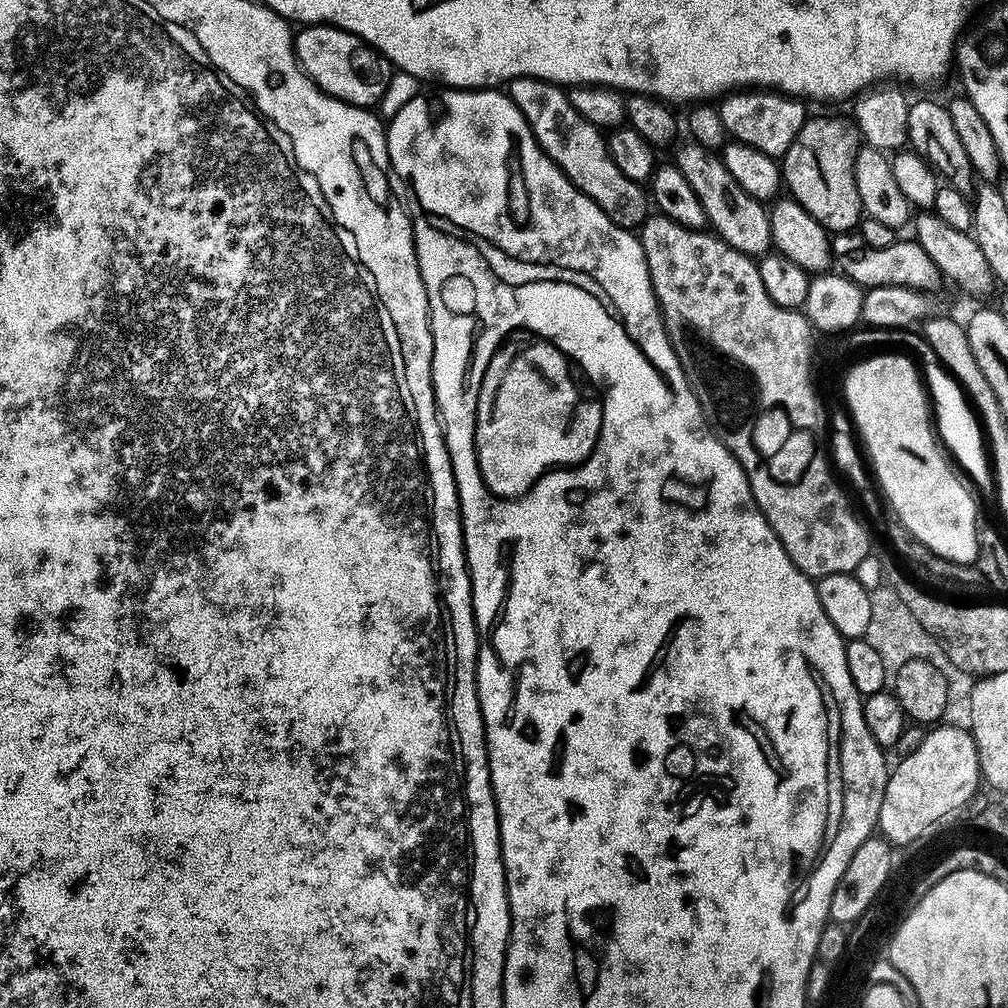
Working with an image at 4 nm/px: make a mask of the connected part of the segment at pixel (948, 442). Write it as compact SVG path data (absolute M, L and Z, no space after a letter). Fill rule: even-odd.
M936 366L936 369L933 370L932 377L927 377L926 388L930 393L931 403L934 405L934 424L938 429L938 436L943 447L947 449L951 459L961 469L964 467L968 471L969 477L967 476L967 479L973 485L976 483L980 488L991 489L994 477L990 467L990 456L986 451L986 441L980 421L976 413L973 412L972 405L968 403L963 388L940 366Z

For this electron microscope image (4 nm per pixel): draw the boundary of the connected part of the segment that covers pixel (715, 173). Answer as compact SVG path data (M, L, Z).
M687 142L676 152L674 165L682 172L686 181L693 187L707 216L707 223L734 250L753 258L759 258L772 248L769 209L761 201L754 199L726 170L723 159L713 149L704 148L695 142Z

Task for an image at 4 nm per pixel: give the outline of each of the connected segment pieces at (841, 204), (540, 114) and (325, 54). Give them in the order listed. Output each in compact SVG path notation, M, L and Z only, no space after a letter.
M816 116L805 119L798 138L782 157L782 184L787 195L796 200L829 234L848 232L862 219L858 182L854 182L854 162L862 147L859 129L851 119Z
M518 76L515 80L508 81L506 95L512 99L514 106L518 106L518 110L522 110L526 122L540 143L540 149L564 171L568 181L579 192L589 196L603 210L606 218L610 218L610 222L614 222L619 228L639 229L650 215L649 193L641 185L626 178L626 174L622 174L622 170L618 170L618 166L614 166L614 158L610 158L608 153L605 133L590 122L586 122L586 118L582 118L582 114L578 114L578 110L574 110L574 106L570 106L567 91L561 85L552 84L549 80L534 80L530 76Z
M309 24L295 33L294 47L300 69L310 77L328 96L353 104L356 108L371 109L379 105L386 86L394 75L394 69L387 58L376 51L360 36L336 28L333 24Z

